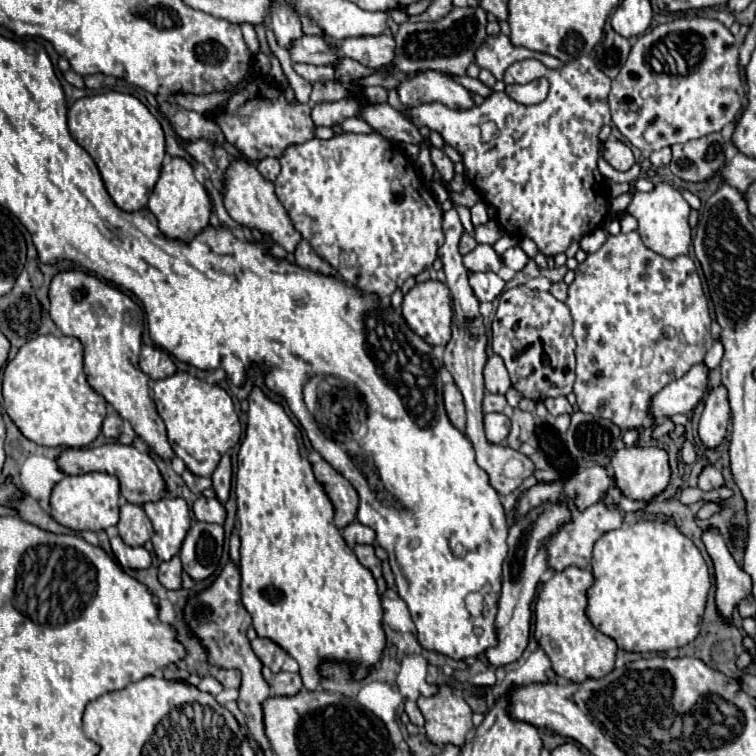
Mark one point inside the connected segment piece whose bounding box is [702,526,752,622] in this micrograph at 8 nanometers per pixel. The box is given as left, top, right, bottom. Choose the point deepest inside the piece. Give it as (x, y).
(732, 583)

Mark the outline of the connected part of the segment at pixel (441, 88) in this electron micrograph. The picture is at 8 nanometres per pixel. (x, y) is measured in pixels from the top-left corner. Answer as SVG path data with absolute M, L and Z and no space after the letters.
M428 70L412 80L406 80L398 86L398 94L402 104L408 108L422 102L440 102L448 108L458 110L470 110L476 106L472 100L472 92L456 84L452 78L434 70Z

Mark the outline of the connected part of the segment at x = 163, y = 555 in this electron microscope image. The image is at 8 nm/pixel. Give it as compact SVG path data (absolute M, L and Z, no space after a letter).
M162 498L144 504L144 510L154 526L152 546L160 560L172 560L180 554L184 536L190 528L190 510L182 498Z

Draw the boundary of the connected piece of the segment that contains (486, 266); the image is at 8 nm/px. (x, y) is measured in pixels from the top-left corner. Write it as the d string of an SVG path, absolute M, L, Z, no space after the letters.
M478 244L468 256L464 256L464 266L472 272L498 272L504 264L492 246Z

